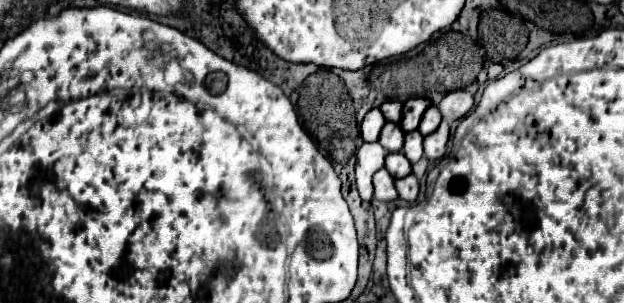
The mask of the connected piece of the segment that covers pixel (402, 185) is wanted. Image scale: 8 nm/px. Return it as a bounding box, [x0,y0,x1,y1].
[396,174,418,202]

